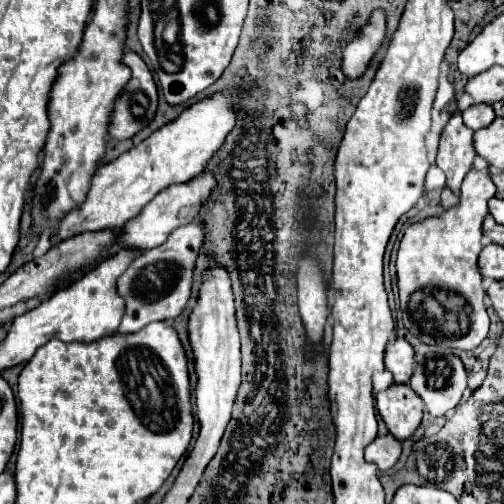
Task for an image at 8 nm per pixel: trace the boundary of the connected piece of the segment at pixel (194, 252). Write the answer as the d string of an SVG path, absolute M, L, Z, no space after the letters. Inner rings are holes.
M192 221L190 225L174 229L168 239L152 251L144 251L116 281L116 291L124 299L124 317L116 333L136 333L152 321L172 321L176 319L190 299L194 263L202 247L204 229L200 223Z

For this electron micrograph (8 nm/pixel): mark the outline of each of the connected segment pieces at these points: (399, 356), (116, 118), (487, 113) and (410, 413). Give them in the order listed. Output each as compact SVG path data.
M398 337L394 343L386 345L384 365L394 375L396 383L408 383L414 371L414 349L412 345Z
M128 51L128 53L124 53L122 63L124 63L126 67L130 67L132 75L130 75L128 83L124 85L122 93L116 97L114 109L112 109L112 115L110 115L108 133L110 133L114 139L130 139L130 137L136 135L140 129L144 129L144 127L154 119L156 105L158 105L156 83L154 83L154 79L152 79L152 73L148 71L146 63L142 61L142 57L140 57L138 53L134 53L134 51Z
M478 103L478 105L472 105L472 107L468 107L464 113L462 113L462 117L464 117L464 123L472 129L472 131L478 131L478 129L482 129L482 127L488 127L492 121L494 121L494 109L490 107L490 105L486 105L486 103Z
M390 385L386 391L380 391L376 393L376 409L380 413L380 417L384 419L388 431L398 439L398 441L404 441L408 439L416 427L420 425L422 421L422 399L412 391L410 385Z

